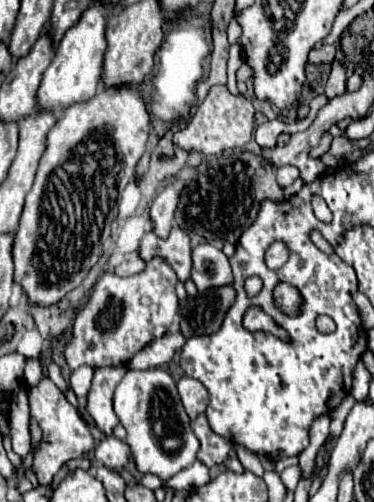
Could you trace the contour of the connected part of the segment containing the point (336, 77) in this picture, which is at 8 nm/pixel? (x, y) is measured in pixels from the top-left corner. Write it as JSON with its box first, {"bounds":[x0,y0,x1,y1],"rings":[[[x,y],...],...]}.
{"bounds":[326,62,346,98],"rings":[[[340,62],[332,64],[332,72],[330,78],[326,82],[326,98],[336,98],[338,94],[342,94],[346,88],[346,74],[344,74],[344,66]]]}

